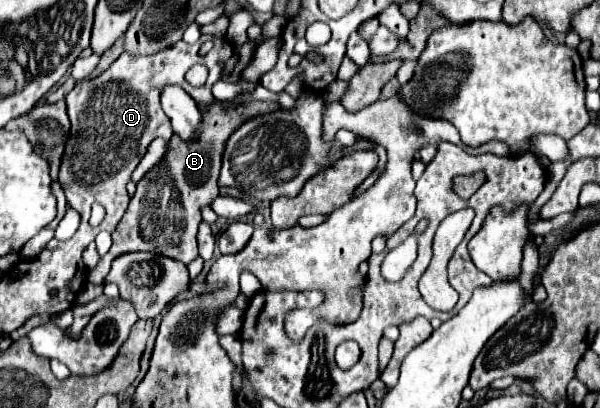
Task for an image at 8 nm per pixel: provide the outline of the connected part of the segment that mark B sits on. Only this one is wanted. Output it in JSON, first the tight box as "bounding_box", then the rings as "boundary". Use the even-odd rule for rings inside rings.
{"bounding_box":[88,101,282,285],"boundary":[[[216,101],[210,107],[206,105],[202,113],[200,133],[184,141],[180,135],[172,135],[168,143],[166,155],[148,171],[136,185],[136,193],[130,199],[128,211],[124,213],[122,221],[118,223],[116,231],[112,233],[112,247],[100,259],[98,267],[88,273],[88,281],[102,285],[102,279],[110,271],[110,263],[124,253],[130,251],[150,251],[158,255],[166,255],[188,265],[198,257],[196,233],[202,221],[202,207],[212,205],[212,201],[220,195],[218,177],[222,167],[222,155],[226,149],[228,137],[236,131],[236,127],[244,125],[248,119],[258,115],[274,113],[282,109],[278,101],[240,101],[230,105],[228,101]]]}

